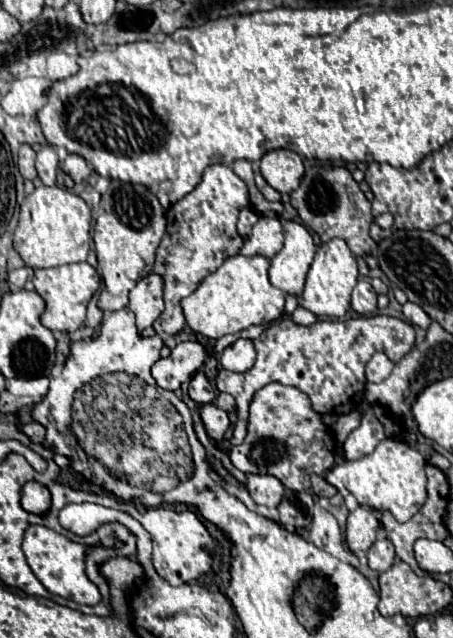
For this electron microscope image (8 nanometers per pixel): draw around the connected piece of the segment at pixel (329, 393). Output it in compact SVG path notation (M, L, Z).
M368 316L368 318L352 318L346 322L340 320L322 320L310 326L300 326L296 322L292 322L290 318L284 318L282 322L272 324L268 330L262 332L260 338L254 340L258 358L256 364L252 366L252 370L238 374L238 372L230 372L230 370L220 370L216 376L216 386L220 392L228 392L236 398L236 428L234 428L234 436L232 436L232 444L242 444L244 436L246 436L246 424L248 424L248 406L252 402L252 396L264 388L270 382L280 382L280 384L288 384L294 386L298 390L302 390L308 398L310 404L314 408L314 412L318 414L348 414L352 410L356 410L362 404L364 398L364 368L366 362L372 358L372 352L384 352L392 362L398 362L402 356L406 356L412 346L415 345L416 333L413 325L392 318L392 316Z

